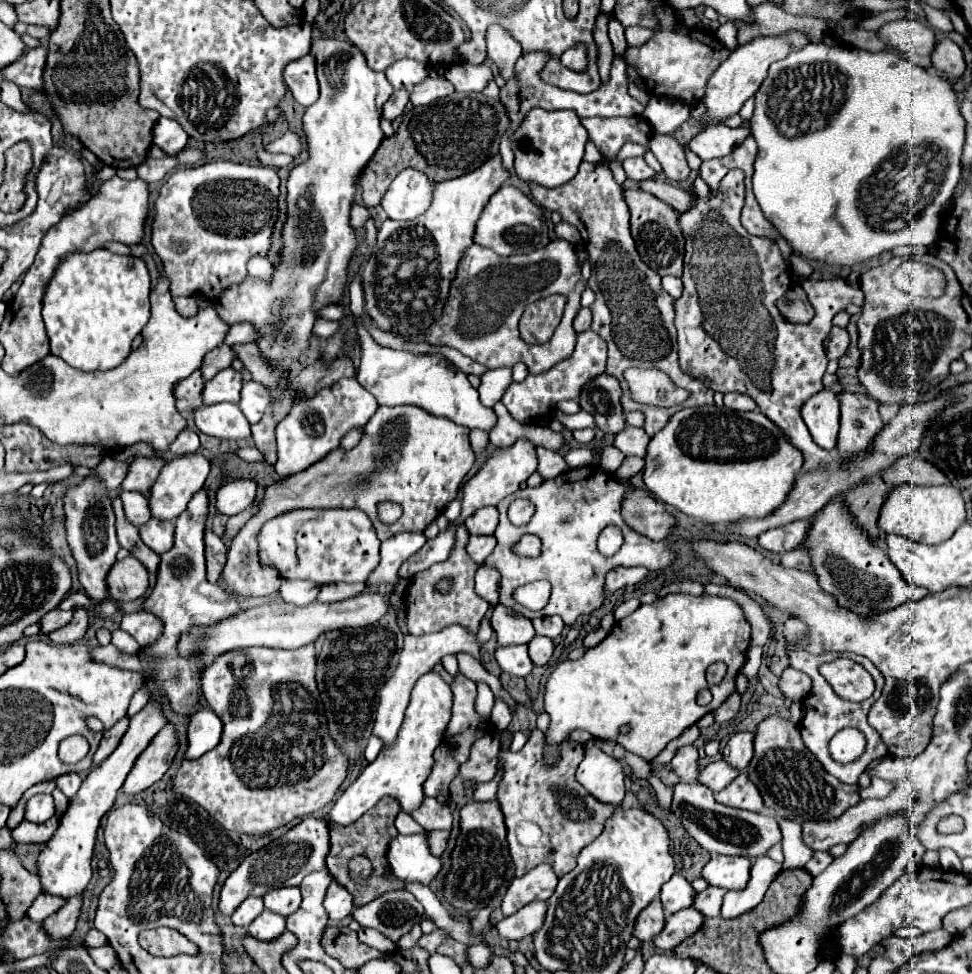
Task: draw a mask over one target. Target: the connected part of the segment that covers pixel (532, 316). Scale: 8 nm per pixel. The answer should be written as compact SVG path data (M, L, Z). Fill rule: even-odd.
M554 294L526 306L526 312L520 318L518 330L526 344L542 344L550 340L558 326L567 298Z

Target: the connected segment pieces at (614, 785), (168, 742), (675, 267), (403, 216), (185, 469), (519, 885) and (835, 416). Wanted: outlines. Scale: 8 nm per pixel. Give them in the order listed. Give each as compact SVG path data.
M594 740L586 742L584 760L578 766L578 782L600 802L622 806L624 802L624 770L618 760L606 756Z
M166 724L162 728L162 732L158 732L152 738L148 748L134 762L130 774L126 776L122 792L140 794L146 788L150 788L154 782L158 782L170 768L176 750L178 750L176 730L174 730L174 726Z
M626 190L624 192L624 200L630 208L632 220L632 236L636 240L636 248L638 254L642 256L642 260L660 276L682 276L682 266L684 266L684 234L682 228L678 224L678 212L674 212L674 208L670 208L668 204L662 204L662 200L642 192L642 190Z
M406 168L394 178L384 194L382 208L392 220L412 220L430 208L434 188L436 182L430 182L424 172Z
M202 454L176 456L170 462L166 462L148 494L148 508L152 516L158 520L176 520L190 502L190 498L204 486L208 472L210 472L210 462Z
M548 864L538 866L520 878L514 878L502 900L502 914L510 916L528 902L534 902L538 898L550 898L554 894L556 882L558 878Z
M824 388L810 396L806 404L802 404L802 420L806 422L814 442L832 452L836 448L836 436L840 426L840 404L838 394Z

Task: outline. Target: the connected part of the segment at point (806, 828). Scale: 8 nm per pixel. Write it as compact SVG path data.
M900 782L900 784L896 786L896 790L894 790L890 796L886 796L884 800L862 800L862 802L858 802L858 804L852 806L852 808L848 808L842 816L838 816L838 818L834 818L834 820L816 820L816 822L806 822L806 824L802 824L802 840L804 840L804 844L806 844L810 850L814 850L814 852L818 852L818 850L828 850L830 846L840 844L840 842L850 844L864 828L868 828L870 824L874 824L878 818L882 818L882 816L886 816L886 814L890 814L890 812L896 812L898 808L908 806L912 800L914 800L912 788L910 788L906 782Z

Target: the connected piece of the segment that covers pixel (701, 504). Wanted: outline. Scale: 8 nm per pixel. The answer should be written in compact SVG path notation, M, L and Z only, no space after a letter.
M702 406L702 408L686 408L686 410L678 410L670 420L668 424L656 432L648 444L648 452L646 452L646 466L644 466L644 484L646 488L658 498L662 500L664 504L670 504L674 506L676 510L684 512L686 516L690 518L696 518L696 520L702 520L706 524L730 524L730 522L736 522L740 518L762 518L762 516L768 516L770 512L774 512L786 498L786 494L790 492L792 484L794 484L794 476L800 472L802 468L802 454L792 446L788 444L788 440L782 436L782 432L766 418L762 416L760 412L734 412L734 410L728 410L728 408L718 408L718 406Z

